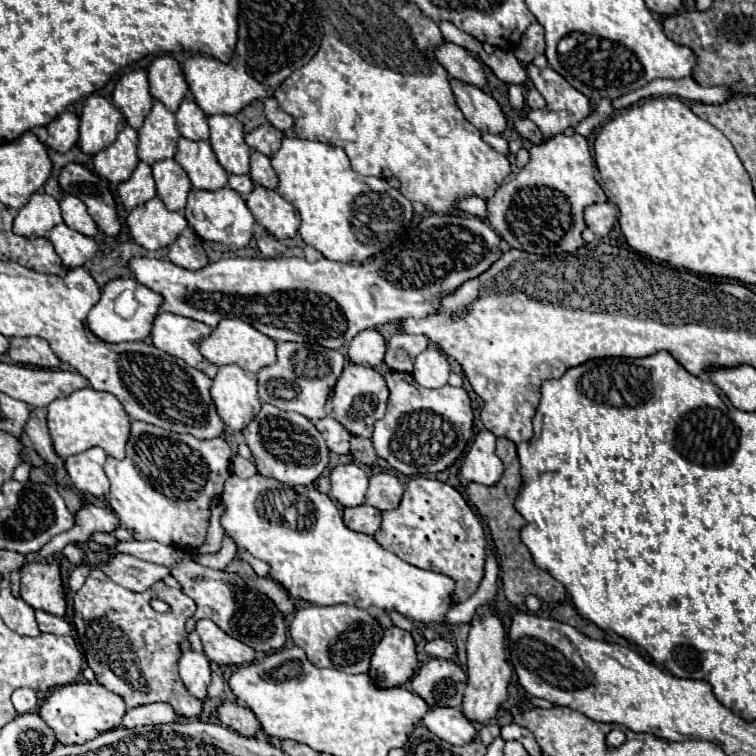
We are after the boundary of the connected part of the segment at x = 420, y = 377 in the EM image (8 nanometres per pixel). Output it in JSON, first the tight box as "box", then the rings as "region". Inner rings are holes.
{"box":[412,346,450,390],"region":[[[430,346],[428,350],[424,350],[416,358],[414,370],[412,370],[412,378],[422,388],[430,388],[430,390],[446,386],[448,374],[450,374],[450,364],[444,358],[444,354],[440,354],[440,350],[436,350],[436,346]]]}

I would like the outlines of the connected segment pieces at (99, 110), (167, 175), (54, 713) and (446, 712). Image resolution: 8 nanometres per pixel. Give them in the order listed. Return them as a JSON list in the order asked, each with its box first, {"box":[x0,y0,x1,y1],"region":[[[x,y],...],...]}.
[{"box":[78,96,124,156],"region":[[[90,96],[82,108],[80,116],[80,136],[78,146],[84,154],[94,156],[106,150],[114,140],[116,134],[124,128],[124,116],[102,96]]]},{"box":[152,160,192,212],"region":[[[176,160],[156,162],[152,166],[152,176],[156,182],[156,196],[164,202],[164,206],[172,212],[184,210],[192,184],[184,170],[180,170],[180,164]]]},{"box":[38,682,126,744],"region":[[[80,682],[80,684],[66,684],[56,688],[38,708],[38,716],[54,730],[56,740],[60,744],[84,744],[96,738],[102,732],[108,732],[120,726],[122,716],[126,712],[124,700],[110,690],[104,690],[100,684]]]},{"box":[422,708,476,744],"region":[[[430,708],[422,724],[448,744],[468,744],[476,736],[472,722],[468,722],[458,708]]]}]

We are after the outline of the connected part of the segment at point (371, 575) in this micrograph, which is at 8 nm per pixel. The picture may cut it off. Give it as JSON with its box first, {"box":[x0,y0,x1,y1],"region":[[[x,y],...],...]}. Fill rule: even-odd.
{"box":[220,474,454,624],"region":[[[232,474],[224,484],[222,506],[224,514],[220,518],[220,524],[224,528],[224,534],[236,542],[238,550],[246,550],[254,558],[266,562],[270,566],[268,578],[278,582],[294,600],[306,600],[318,606],[348,602],[360,608],[396,610],[406,618],[422,624],[442,622],[444,614],[454,606],[454,582],[448,576],[412,566],[400,560],[396,554],[384,550],[372,536],[348,530],[342,522],[342,514],[332,504],[332,500],[326,494],[318,492],[314,486],[288,486],[260,474],[244,480]]]}

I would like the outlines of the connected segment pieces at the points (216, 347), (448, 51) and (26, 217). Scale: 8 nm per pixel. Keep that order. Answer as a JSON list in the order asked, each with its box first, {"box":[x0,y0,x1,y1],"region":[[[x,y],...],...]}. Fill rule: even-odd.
[{"box":[200,318,276,374],"region":[[[226,318],[226,320],[220,322],[220,326],[214,328],[212,334],[200,344],[200,354],[202,354],[208,362],[212,362],[212,364],[216,364],[216,366],[236,364],[236,366],[240,366],[244,372],[256,374],[256,372],[262,370],[264,366],[270,366],[270,364],[276,362],[276,342],[272,342],[270,338],[264,338],[264,334],[260,334],[256,328],[248,326],[246,322]]]},{"box":[436,42,486,88],"region":[[[446,42],[436,48],[438,62],[448,70],[448,74],[464,84],[472,84],[476,88],[486,86],[486,74],[482,70],[482,64],[462,46],[456,46],[452,42]]]},{"box":[14,192,62,238],"region":[[[36,192],[18,210],[14,218],[14,232],[26,238],[46,238],[52,226],[60,222],[62,214],[58,202],[44,192]]]}]

